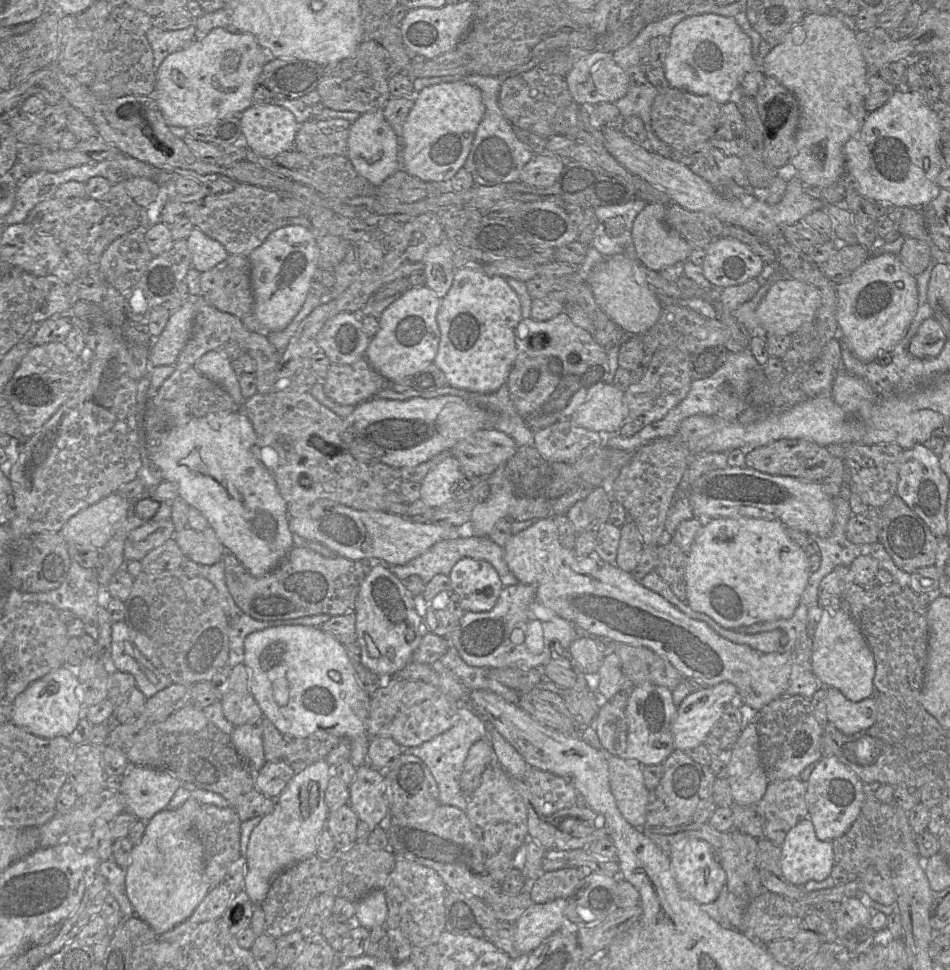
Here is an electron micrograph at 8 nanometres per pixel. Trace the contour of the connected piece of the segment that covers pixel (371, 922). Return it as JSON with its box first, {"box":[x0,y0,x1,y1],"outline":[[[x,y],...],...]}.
{"box":[353,889,388,930],"outline":[[[376,889],[356,902],[353,924],[371,930],[377,926],[385,926],[388,915],[386,895],[383,889]]]}

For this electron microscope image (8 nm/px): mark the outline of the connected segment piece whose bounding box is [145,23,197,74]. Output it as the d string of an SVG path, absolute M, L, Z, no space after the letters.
M195 23L181 30L163 30L157 27L148 30L145 35L153 50L155 74L164 59L174 52L183 50L183 44L193 39L196 32Z

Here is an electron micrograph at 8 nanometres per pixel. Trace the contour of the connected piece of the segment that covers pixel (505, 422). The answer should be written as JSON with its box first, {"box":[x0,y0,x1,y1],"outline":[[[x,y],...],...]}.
{"box":[374,382,534,447],"outline":[[[505,382],[497,391],[493,393],[476,393],[470,392],[467,390],[457,389],[446,385],[443,388],[437,389],[435,391],[429,392],[418,392],[414,389],[408,389],[403,393],[398,393],[392,390],[390,387],[386,387],[378,394],[374,396],[374,398],[378,399],[389,399],[389,400],[407,400],[414,397],[421,398],[436,398],[440,396],[458,396],[463,398],[469,403],[476,405],[482,409],[484,409],[488,415],[488,420],[490,422],[490,428],[495,429],[497,431],[504,432],[508,436],[510,436],[516,443],[518,447],[532,447],[534,444],[534,431],[532,431],[524,422],[524,420],[520,417],[520,415],[516,412],[512,399],[510,397],[509,387],[507,382]]]}

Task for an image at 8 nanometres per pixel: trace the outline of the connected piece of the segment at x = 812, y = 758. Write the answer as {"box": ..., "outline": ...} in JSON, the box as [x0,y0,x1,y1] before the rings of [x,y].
{"box":[754,695,823,784],"outline":[[[800,695],[781,696],[765,705],[760,711],[754,713],[754,722],[756,723],[759,738],[761,763],[768,778],[768,784],[773,781],[798,778],[805,767],[811,763],[816,763],[823,757],[823,728],[814,716],[809,699]]]}

